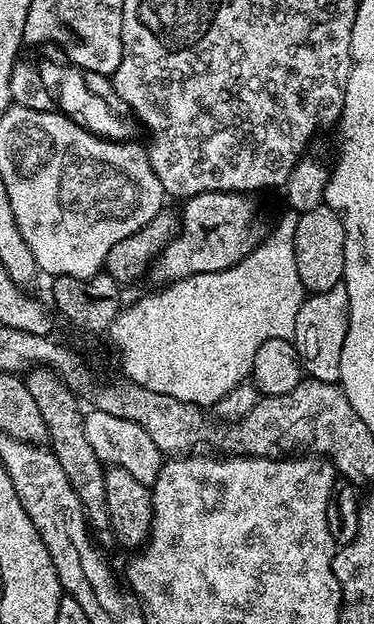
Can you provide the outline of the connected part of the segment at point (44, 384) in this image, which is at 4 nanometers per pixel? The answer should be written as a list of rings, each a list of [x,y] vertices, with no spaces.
[[[34,367],[28,370],[24,383],[27,391],[31,391],[39,412],[43,414],[43,423],[47,423],[48,448],[52,449],[55,459],[59,459],[59,467],[63,467],[67,479],[71,479],[71,487],[75,487],[75,495],[79,495],[79,503],[83,507],[90,530],[97,535],[108,534],[106,466],[95,455],[91,443],[87,443],[87,435],[83,432],[86,410],[81,409],[82,402],[54,369]]]

